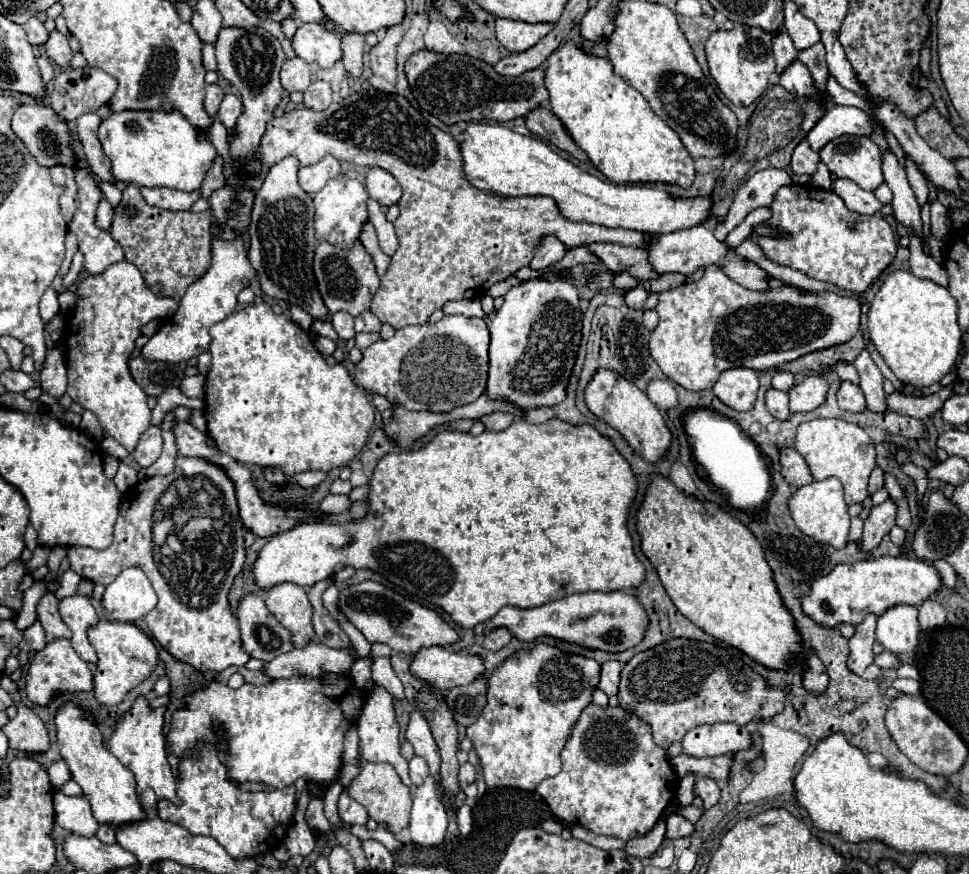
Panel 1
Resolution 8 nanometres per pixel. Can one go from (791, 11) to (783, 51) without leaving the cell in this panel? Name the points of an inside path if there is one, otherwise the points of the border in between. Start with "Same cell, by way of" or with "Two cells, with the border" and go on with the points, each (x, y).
Two cells, with the border (783, 28), (786, 30), (786, 33), (788, 33), (790, 39), (792, 39), (792, 41), (794, 42), (794, 47), (796, 47), (796, 49), (799, 52)

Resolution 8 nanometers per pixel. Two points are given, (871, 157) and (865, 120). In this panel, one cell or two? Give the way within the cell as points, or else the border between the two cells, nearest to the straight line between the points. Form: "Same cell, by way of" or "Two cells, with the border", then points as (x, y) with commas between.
Two cells, with the border (819, 152), (826, 143), (842, 135), (870, 136)

